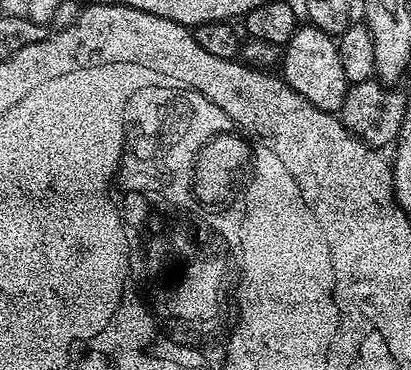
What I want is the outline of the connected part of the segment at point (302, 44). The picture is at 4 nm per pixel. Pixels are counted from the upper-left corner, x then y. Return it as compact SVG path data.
M311 24L301 25L287 46L282 50L282 77L298 96L310 100L314 108L322 108L322 112L336 114L342 108L342 100L346 100L349 83L346 72L342 72L342 60L338 60L337 39L331 34L322 32Z

